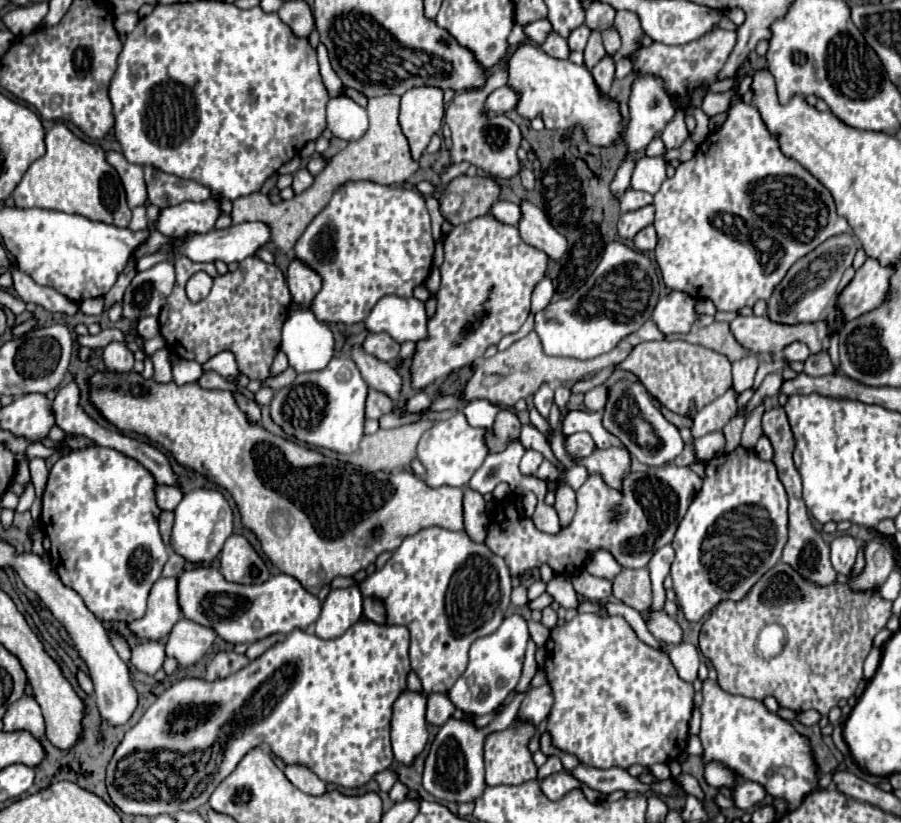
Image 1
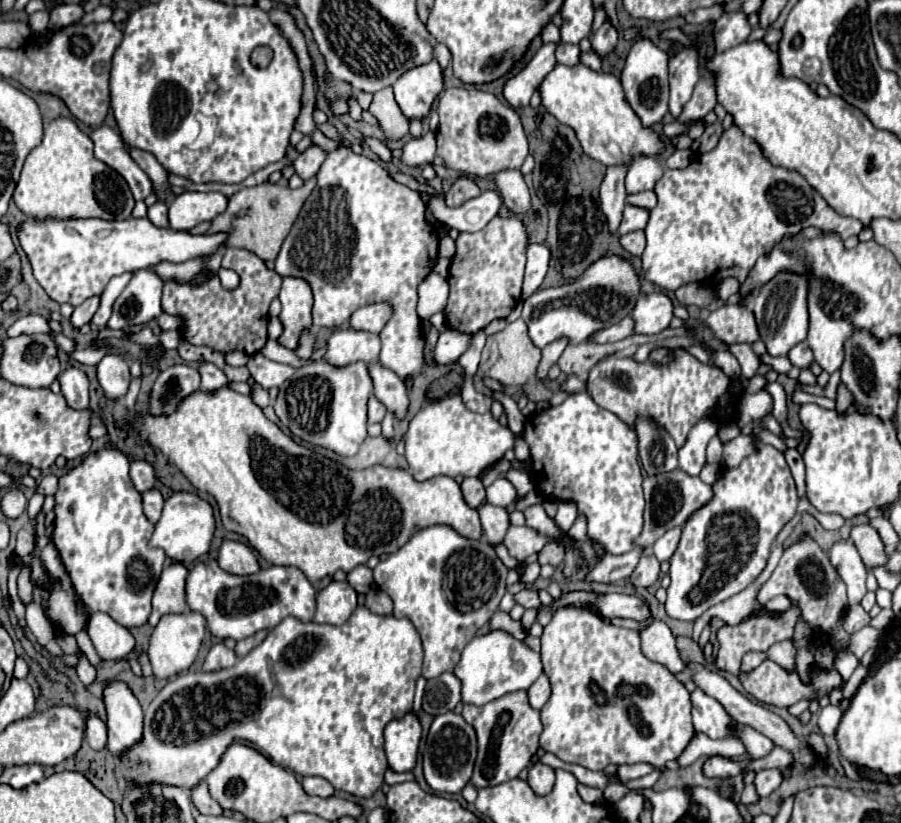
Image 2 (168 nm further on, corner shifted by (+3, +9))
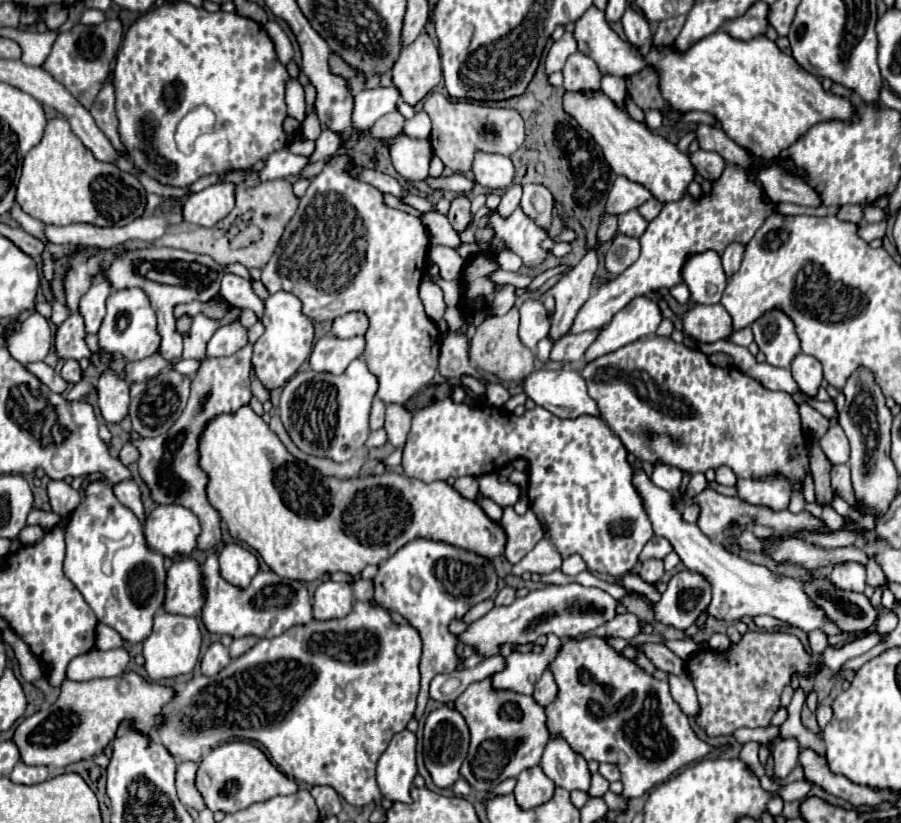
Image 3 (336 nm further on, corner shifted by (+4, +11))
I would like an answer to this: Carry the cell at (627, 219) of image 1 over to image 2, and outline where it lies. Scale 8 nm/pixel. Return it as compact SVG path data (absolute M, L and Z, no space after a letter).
M627 205L623 211L623 221L619 225L619 235L643 229L647 225L649 219L649 211L643 207L635 207L635 205Z

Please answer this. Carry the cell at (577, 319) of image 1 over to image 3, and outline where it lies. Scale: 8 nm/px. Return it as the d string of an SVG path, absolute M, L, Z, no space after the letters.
M528 299L520 307L520 327L518 337L528 349L536 349L536 343L544 339L550 331L550 319L546 307L540 299Z

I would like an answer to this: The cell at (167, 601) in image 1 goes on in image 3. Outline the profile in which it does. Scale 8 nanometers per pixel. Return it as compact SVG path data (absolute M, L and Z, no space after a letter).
M186 557L168 569L164 611L198 617L204 607L204 577L200 565Z

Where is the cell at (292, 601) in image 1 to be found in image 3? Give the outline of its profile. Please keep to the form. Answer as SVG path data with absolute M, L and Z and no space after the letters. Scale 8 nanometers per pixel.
M210 553L202 565L206 603L202 609L202 621L210 633L230 637L276 637L294 625L306 625L312 621L312 605L306 587L300 581L278 577L274 571L260 571L246 589L238 589L226 583L218 575L218 555Z

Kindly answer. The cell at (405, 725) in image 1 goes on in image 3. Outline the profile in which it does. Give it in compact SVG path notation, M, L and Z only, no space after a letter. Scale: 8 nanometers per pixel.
M404 729L394 735L378 761L378 787L384 799L410 803L410 789L416 777L416 735Z

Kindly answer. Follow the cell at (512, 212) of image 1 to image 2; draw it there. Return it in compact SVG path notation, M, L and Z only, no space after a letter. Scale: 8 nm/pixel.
M483 191L479 197L469 199L461 207L447 207L443 197L431 197L429 209L437 221L447 223L457 231L481 231L501 209L503 199L497 191Z

